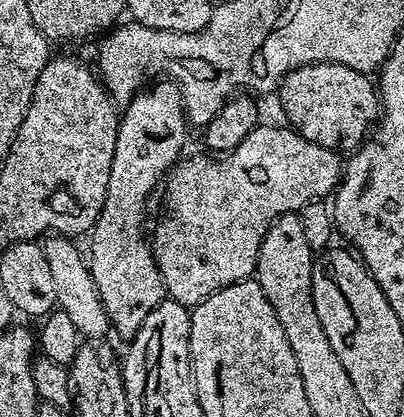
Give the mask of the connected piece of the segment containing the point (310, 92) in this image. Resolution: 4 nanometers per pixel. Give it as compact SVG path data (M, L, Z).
M318 62L290 70L278 85L280 104L284 107L285 118L289 120L285 121L310 142L318 142L318 146L326 146L333 150L355 150L364 143L381 113L377 85L368 80L371 79L365 73L350 66L342 66L338 62Z

